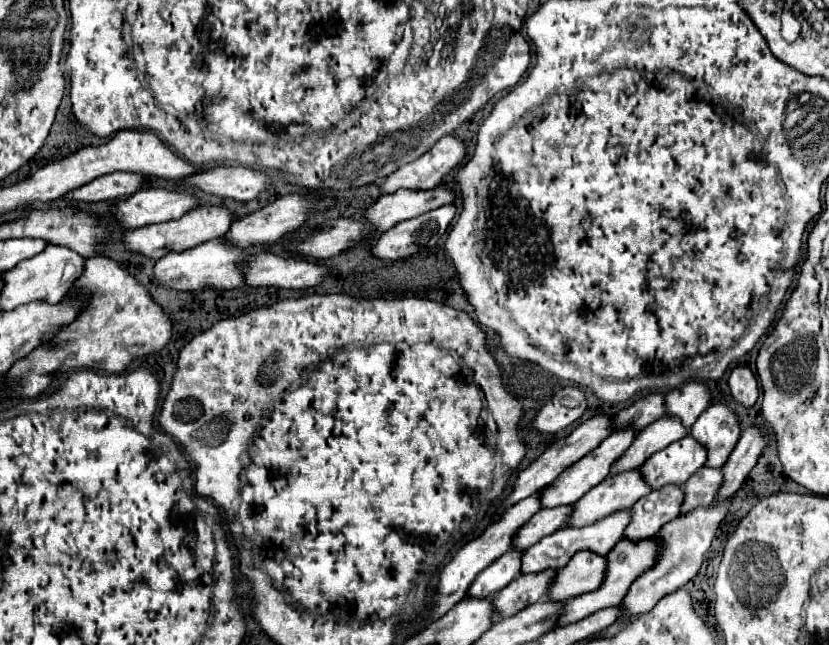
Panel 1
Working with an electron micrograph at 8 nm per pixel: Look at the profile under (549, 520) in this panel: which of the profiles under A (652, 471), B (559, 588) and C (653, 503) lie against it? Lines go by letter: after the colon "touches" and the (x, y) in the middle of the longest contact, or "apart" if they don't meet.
A: apart
B: apart
C: apart

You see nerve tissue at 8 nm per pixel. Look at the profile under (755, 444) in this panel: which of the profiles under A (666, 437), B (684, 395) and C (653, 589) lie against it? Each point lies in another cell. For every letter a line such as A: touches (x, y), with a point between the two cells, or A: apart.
A: apart
B: apart
C: touches (724, 501)

